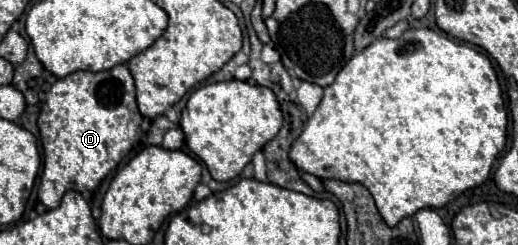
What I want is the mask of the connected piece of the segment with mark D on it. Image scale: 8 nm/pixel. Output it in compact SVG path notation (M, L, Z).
M117 64L105 72L89 72L79 70L65 78L59 78L51 90L47 92L47 98L43 102L43 108L39 112L39 132L41 132L41 144L45 154L43 174L41 174L41 186L39 186L39 200L47 208L57 208L61 202L61 196L69 190L95 190L109 172L113 172L119 162L127 156L127 152L133 148L133 142L141 136L141 122L143 116L135 102L135 84L129 68L125 64Z

